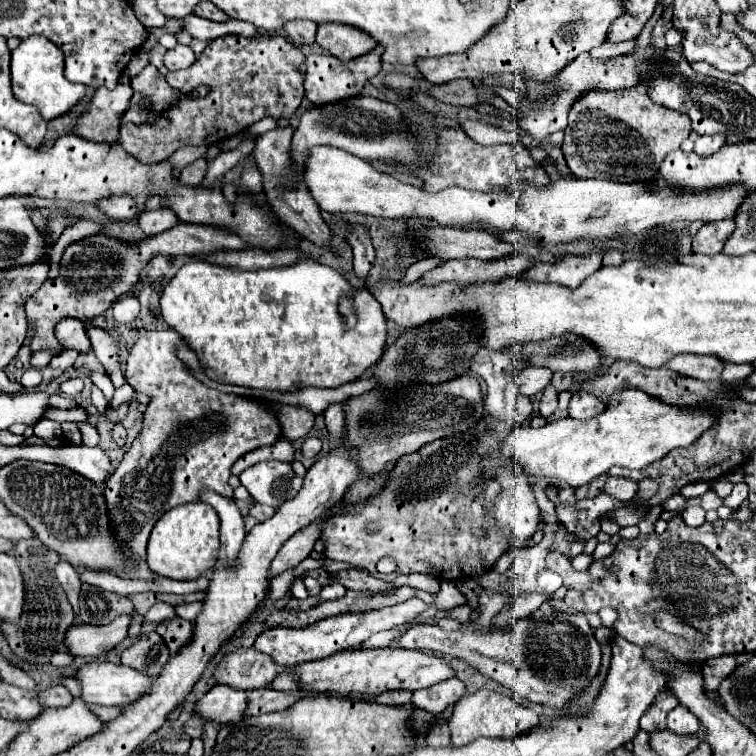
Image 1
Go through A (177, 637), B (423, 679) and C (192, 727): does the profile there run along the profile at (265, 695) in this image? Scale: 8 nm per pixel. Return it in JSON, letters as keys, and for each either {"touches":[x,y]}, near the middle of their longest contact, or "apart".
{"A":"apart","B":{"touches":[306,691]},"C":"apart"}

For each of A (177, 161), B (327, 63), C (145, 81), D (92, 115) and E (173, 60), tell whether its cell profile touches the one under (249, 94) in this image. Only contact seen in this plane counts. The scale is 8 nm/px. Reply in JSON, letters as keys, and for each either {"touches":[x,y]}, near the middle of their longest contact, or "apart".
{"A":{"touches":[186,146]},"B":{"touches":[303,76]},"C":{"touches":[164,112]},"D":{"touches":[118,134]},"E":{"touches":[184,68]}}

